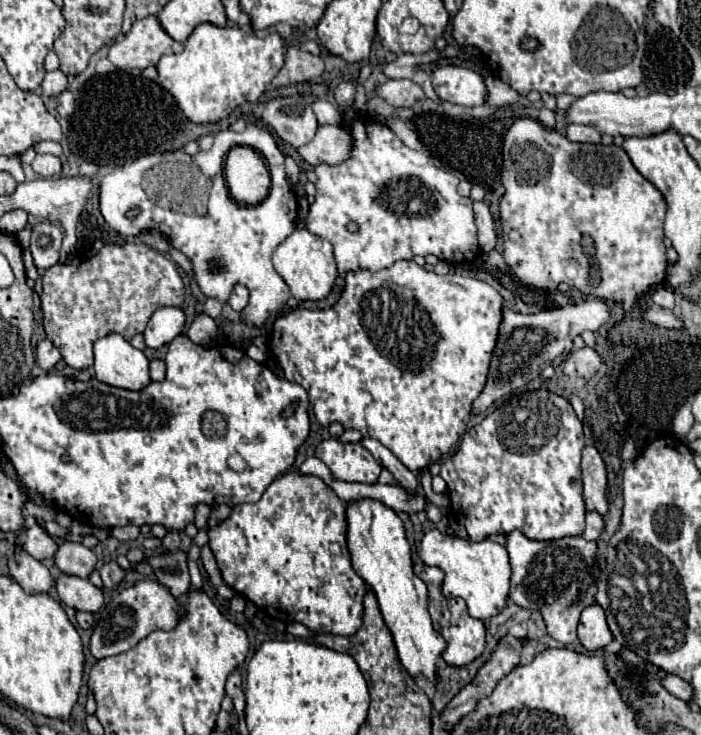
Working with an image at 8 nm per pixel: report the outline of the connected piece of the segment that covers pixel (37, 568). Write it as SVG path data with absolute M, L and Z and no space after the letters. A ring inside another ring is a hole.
M28 552L14 554L8 560L8 568L10 568L10 576L16 578L16 582L28 594L48 592L54 586L54 578L50 570L40 560L32 558Z

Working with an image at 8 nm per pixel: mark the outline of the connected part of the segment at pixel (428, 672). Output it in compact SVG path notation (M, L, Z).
M358 498L346 504L346 540L356 574L364 578L364 582L374 590L378 598L380 612L392 632L404 670L412 678L422 676L436 684L436 660L444 652L446 640L440 636L440 632L434 632L432 628L426 608L426 584L412 570L410 542L406 538L404 522L386 504L374 498Z

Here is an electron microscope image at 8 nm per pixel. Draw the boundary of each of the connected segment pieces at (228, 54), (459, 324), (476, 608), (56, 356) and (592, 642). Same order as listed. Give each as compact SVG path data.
M200 24L194 28L180 54L162 56L156 64L158 82L168 90L188 120L196 124L218 122L236 106L256 102L284 64L284 44L278 34L258 38L244 28Z
M400 260L390 268L384 268L380 272L348 272L346 274L346 288L340 296L340 300L328 308L328 310L306 310L306 308L296 308L284 316L280 316L274 322L274 332L272 332L272 354L278 360L278 364L284 370L286 380L296 382L308 390L310 404L314 408L314 414L322 426L330 426L332 422L340 422L344 428L354 428L360 430L364 436L378 440L384 444L398 460L404 462L406 468L412 472L430 466L440 460L444 452L450 452L460 436L466 432L466 424L470 420L470 406L472 400L482 392L486 384L486 374L490 366L490 356L496 346L500 322L502 322L502 296L486 282L474 280L474 278L464 278L458 274L444 274L438 276L434 272L426 272L422 266L418 266L414 260Z
M434 528L424 534L418 548L418 556L424 560L424 564L438 566L444 570L446 576L442 584L442 594L448 598L456 598L456 596L464 598L470 616L478 620L486 620L504 610L508 600L512 570L508 562L508 552L498 542L492 540L472 542L458 536L442 534L440 530Z
M42 340L36 350L36 360L42 370L52 370L62 360L62 356L60 350L50 340Z
M598 604L584 608L580 616L580 624L578 624L578 638L582 646L590 652L602 650L606 644L612 642L612 632L606 624L604 610Z

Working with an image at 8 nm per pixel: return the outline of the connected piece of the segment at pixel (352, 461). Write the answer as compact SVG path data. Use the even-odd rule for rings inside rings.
M336 438L324 440L316 448L316 456L332 470L338 480L374 484L382 466L362 444L342 444Z

